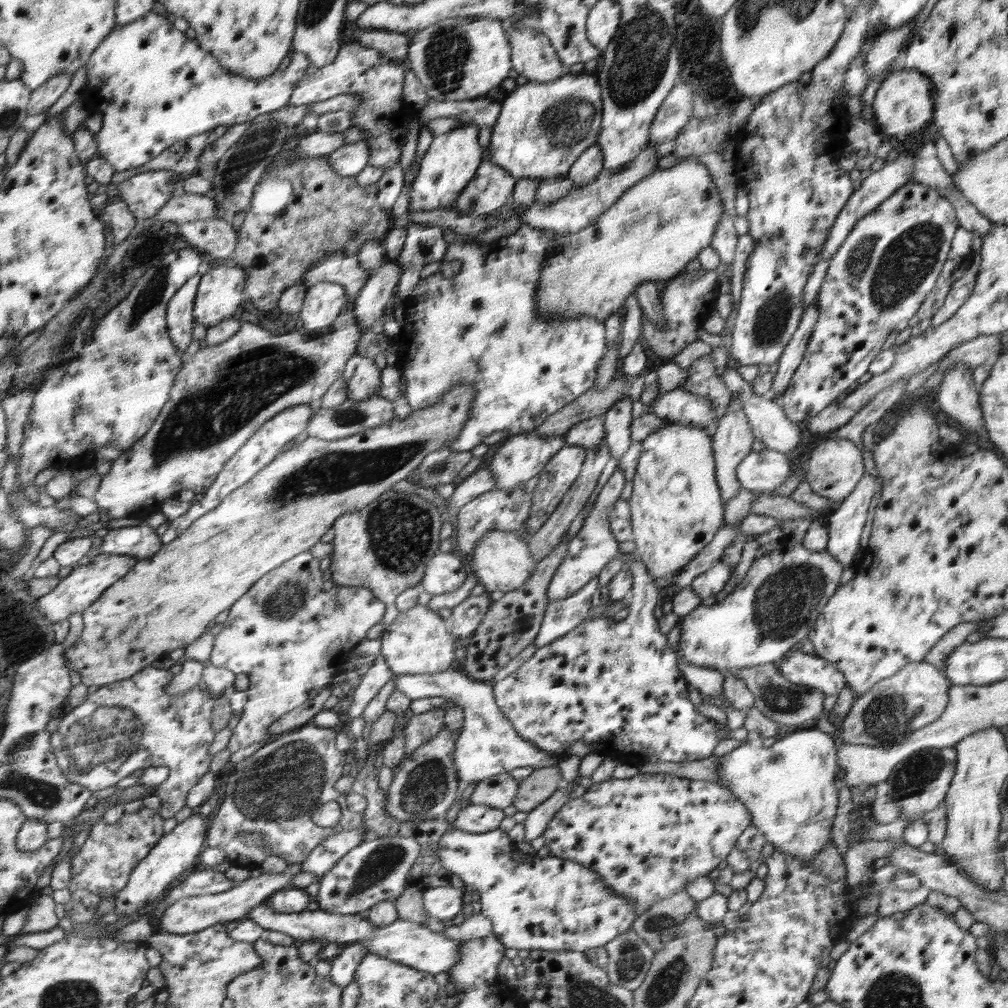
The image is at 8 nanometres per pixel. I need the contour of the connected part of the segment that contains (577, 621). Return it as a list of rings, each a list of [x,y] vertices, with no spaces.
[[[595,576],[593,580],[590,580],[567,600],[562,599],[549,604],[538,634],[533,640],[537,650],[570,634],[571,631],[577,630],[581,624],[586,622],[591,599],[597,589],[598,576]]]

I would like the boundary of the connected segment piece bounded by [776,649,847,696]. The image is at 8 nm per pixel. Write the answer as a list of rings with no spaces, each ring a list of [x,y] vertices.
[[[801,650],[788,652],[776,663],[777,670],[793,683],[802,683],[824,691],[824,696],[839,694],[847,679],[834,664],[823,657],[804,654]]]

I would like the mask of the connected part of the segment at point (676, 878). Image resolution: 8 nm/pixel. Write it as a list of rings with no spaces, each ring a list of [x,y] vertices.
[[[639,773],[631,778],[610,778],[594,783],[584,796],[566,802],[552,816],[541,835],[550,854],[594,869],[616,896],[632,900],[638,918],[660,900],[684,891],[687,884],[708,877],[731,854],[738,845],[739,836],[753,822],[747,806],[722,784],[666,773]]]

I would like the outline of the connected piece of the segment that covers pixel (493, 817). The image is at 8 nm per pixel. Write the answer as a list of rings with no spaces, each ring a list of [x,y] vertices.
[[[470,803],[458,813],[456,820],[452,822],[452,828],[470,833],[488,832],[498,829],[504,817],[504,812],[498,808]]]

